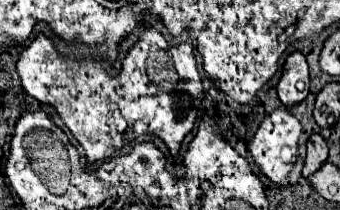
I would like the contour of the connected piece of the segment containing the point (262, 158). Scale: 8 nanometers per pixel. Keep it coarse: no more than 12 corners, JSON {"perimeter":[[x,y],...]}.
{"perimeter":[[284,107],[262,119],[250,153],[282,185],[298,157],[300,121]]}

